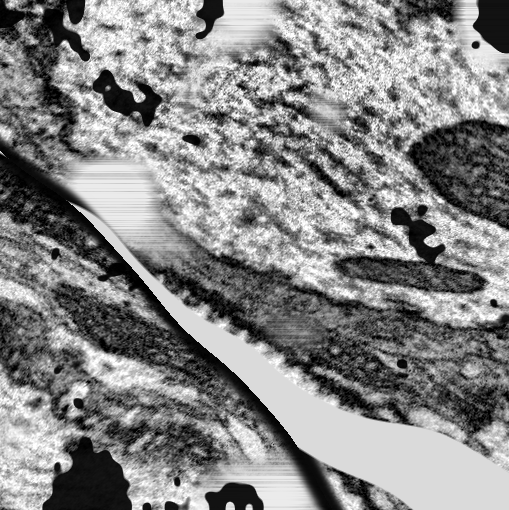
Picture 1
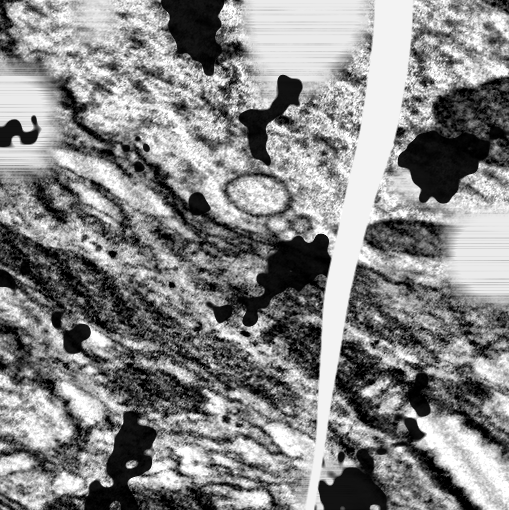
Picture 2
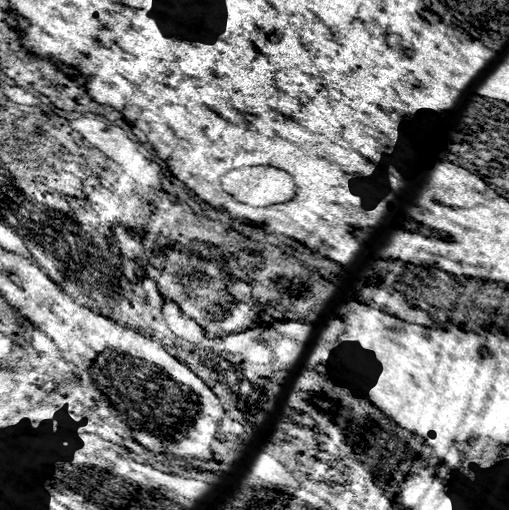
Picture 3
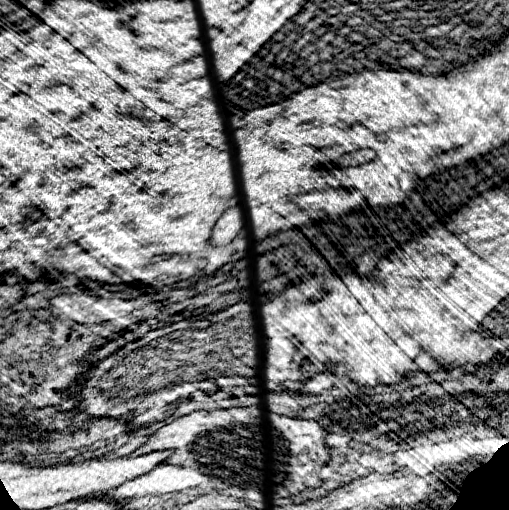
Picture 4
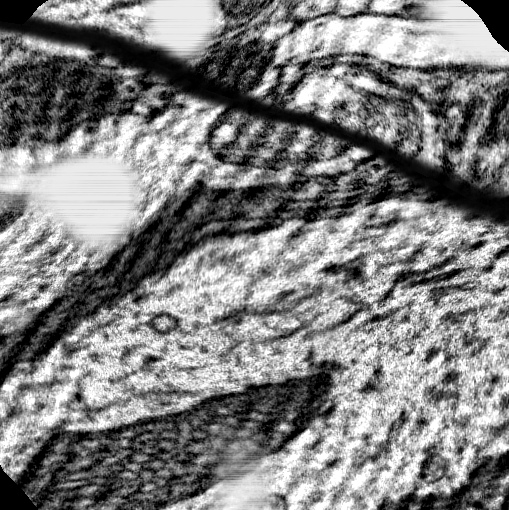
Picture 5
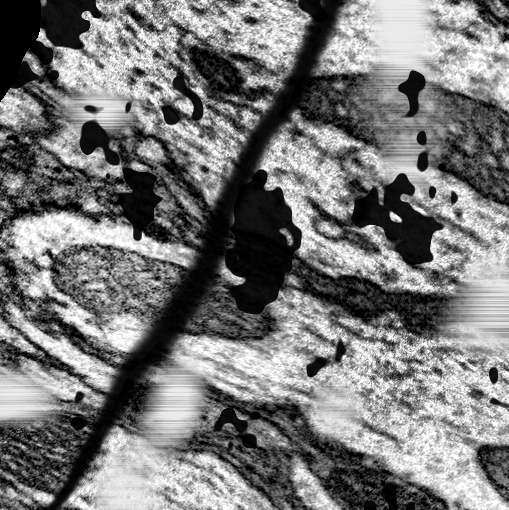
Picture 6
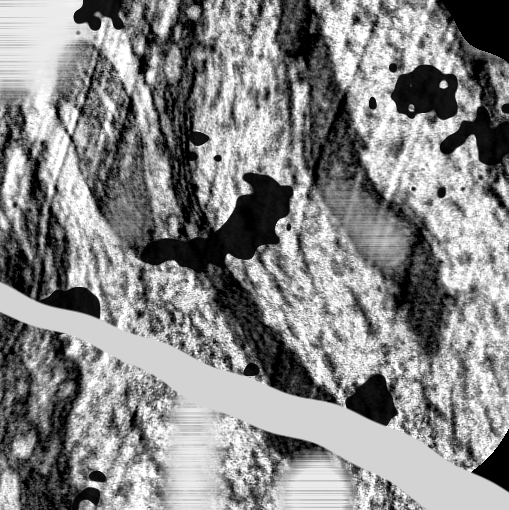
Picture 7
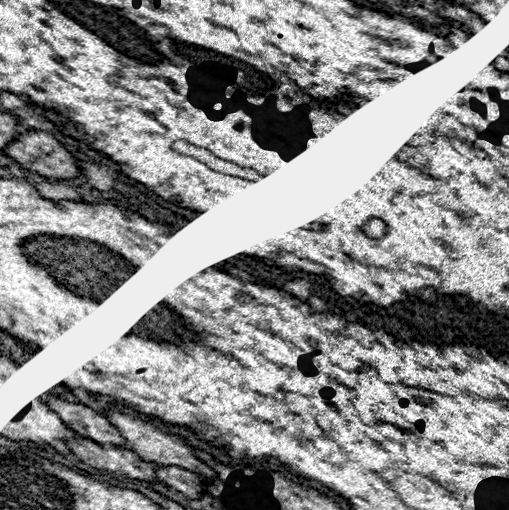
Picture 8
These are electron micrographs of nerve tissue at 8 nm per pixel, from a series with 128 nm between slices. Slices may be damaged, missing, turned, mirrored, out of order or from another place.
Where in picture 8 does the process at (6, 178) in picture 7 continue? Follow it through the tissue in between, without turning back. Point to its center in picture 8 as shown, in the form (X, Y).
(152, 444)

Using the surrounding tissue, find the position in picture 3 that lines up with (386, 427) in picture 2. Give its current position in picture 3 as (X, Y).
(308, 410)

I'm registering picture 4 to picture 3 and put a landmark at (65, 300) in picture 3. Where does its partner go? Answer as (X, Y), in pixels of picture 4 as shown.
(131, 445)

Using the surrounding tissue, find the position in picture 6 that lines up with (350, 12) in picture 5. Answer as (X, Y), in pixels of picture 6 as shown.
(44, 357)

